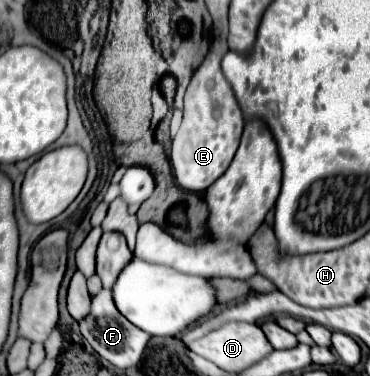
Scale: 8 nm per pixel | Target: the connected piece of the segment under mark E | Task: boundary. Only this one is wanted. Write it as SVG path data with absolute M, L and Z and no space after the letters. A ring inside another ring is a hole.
M224 46L224 50L218 50L216 54L216 50L210 48L206 60L194 72L184 96L184 120L172 140L170 164L174 178L184 190L190 192L204 192L212 182L216 182L230 166L240 144L244 116L230 82L220 70L220 58L226 50L228 48Z

